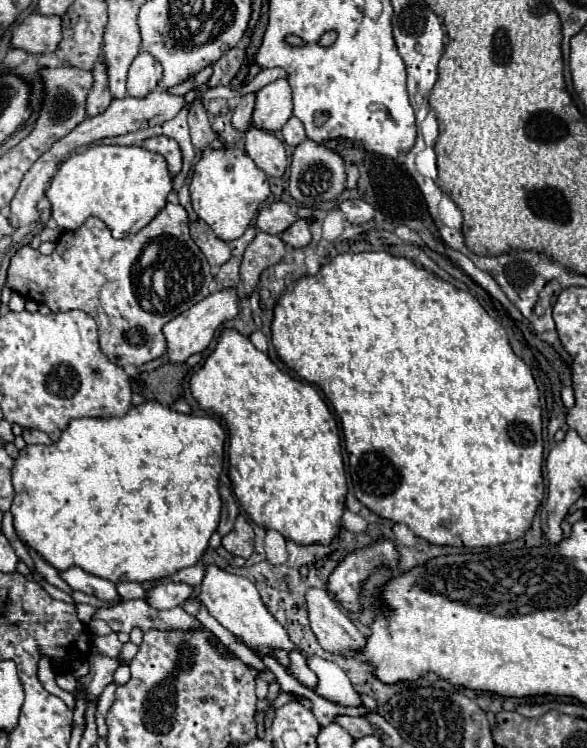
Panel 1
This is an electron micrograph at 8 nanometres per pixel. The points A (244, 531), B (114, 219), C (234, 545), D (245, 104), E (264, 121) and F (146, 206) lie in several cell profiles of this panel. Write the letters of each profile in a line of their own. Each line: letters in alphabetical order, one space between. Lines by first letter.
A C
B F
D
E

